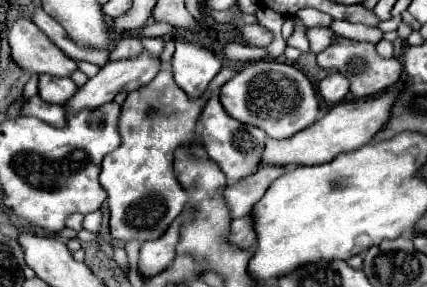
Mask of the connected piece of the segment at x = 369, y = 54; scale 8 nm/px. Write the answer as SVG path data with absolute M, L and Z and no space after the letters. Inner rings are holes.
M336 36L334 42L318 54L318 66L326 70L336 70L342 72L350 80L350 92L354 98L366 98L366 96L376 96L382 90L394 86L400 78L402 64L396 58L384 60L376 52L376 44L372 42L356 42L348 40L342 36Z

